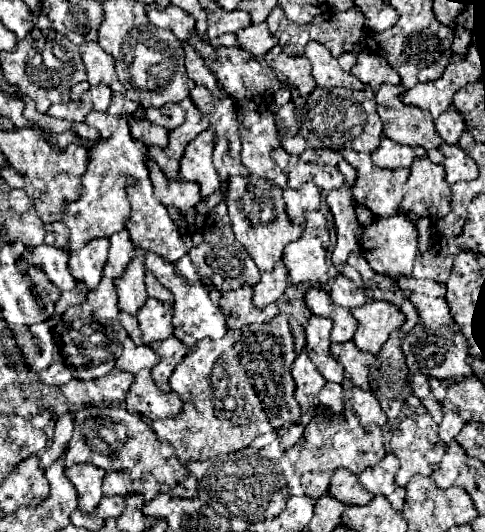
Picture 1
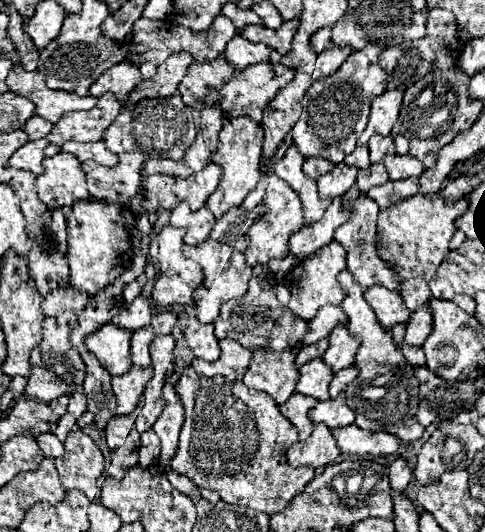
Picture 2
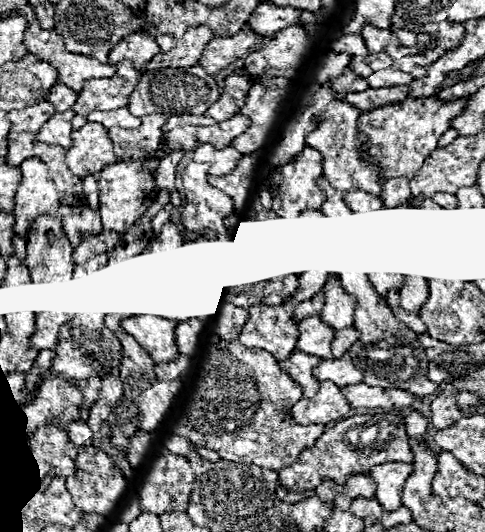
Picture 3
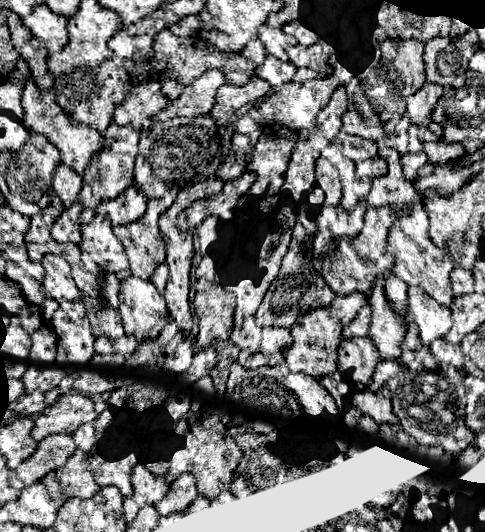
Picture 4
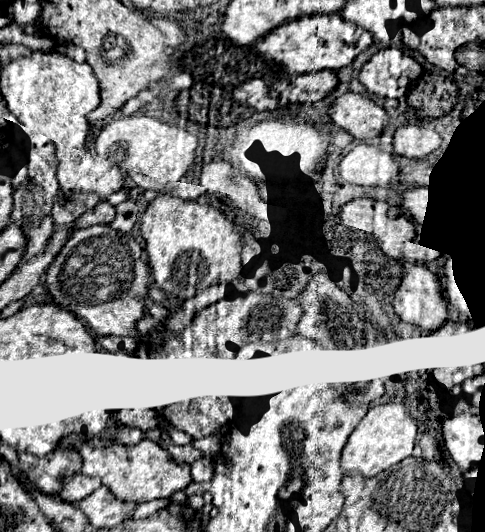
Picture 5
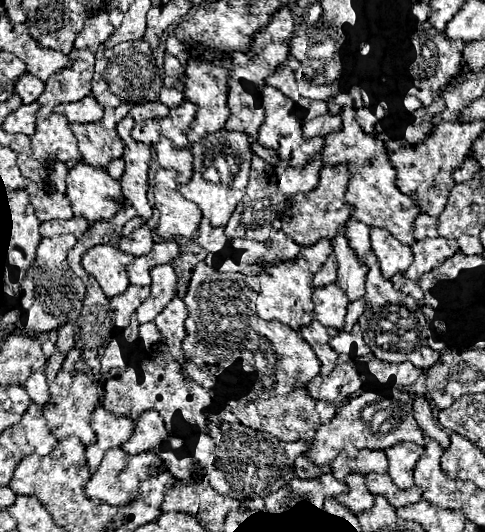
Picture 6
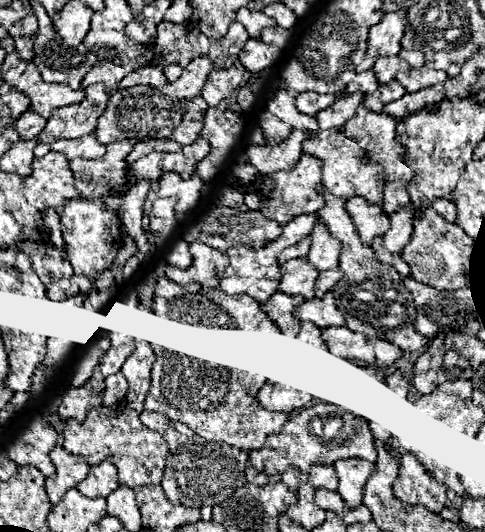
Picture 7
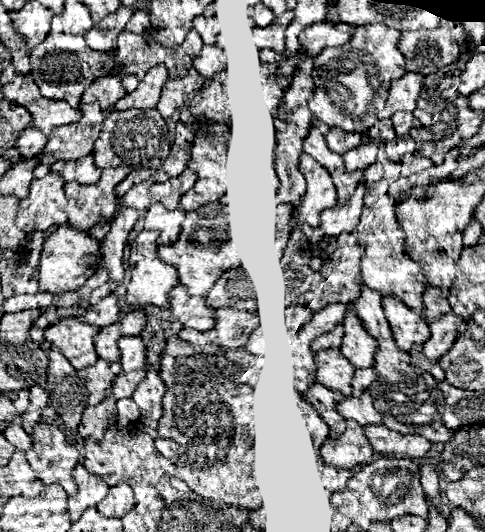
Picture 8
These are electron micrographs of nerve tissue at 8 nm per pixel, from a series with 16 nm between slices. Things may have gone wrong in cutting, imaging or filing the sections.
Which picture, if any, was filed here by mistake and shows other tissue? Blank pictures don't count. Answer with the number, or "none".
5

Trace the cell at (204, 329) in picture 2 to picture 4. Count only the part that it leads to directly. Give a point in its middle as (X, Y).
(244, 332)

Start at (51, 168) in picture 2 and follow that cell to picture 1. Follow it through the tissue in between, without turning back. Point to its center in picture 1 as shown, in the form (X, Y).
(427, 194)

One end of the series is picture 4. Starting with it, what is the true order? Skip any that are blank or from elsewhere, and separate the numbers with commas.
4, 6, 1, 8, 7, 3, 2

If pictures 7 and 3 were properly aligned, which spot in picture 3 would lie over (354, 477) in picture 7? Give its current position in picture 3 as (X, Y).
(393, 480)

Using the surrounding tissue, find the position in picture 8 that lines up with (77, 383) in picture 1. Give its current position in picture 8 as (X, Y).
(418, 438)

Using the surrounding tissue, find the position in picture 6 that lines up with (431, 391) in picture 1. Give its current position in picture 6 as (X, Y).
(56, 345)

